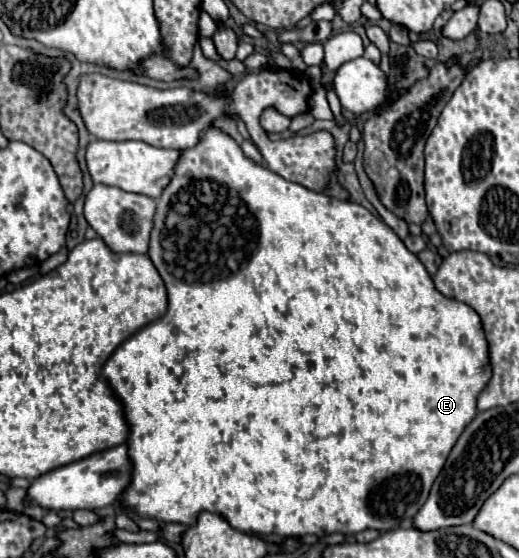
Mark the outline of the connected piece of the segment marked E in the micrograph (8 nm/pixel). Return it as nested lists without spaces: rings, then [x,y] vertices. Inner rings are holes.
[[[207,127],[195,147],[183,149],[179,153],[179,161],[175,165],[173,179],[169,181],[169,185],[163,189],[163,193],[157,199],[157,211],[155,211],[155,217],[153,217],[153,229],[151,229],[151,241],[149,241],[147,255],[153,261],[155,269],[159,271],[159,275],[161,275],[161,279],[167,287],[167,299],[169,299],[167,313],[161,319],[157,319],[157,321],[149,323],[147,327],[143,327],[141,331],[137,331],[135,335],[131,335],[125,343],[121,343],[101,369],[101,375],[109,381],[109,387],[113,389],[113,393],[117,395],[117,399],[123,405],[125,421],[129,425],[127,455],[129,455],[129,461],[131,461],[133,469],[131,469],[129,487],[119,495],[119,503],[123,507],[131,507],[139,517],[157,519],[157,521],[163,521],[163,523],[185,523],[185,525],[195,525],[199,513],[205,509],[205,511],[211,511],[211,513],[221,513],[239,531],[253,531],[253,533],[261,533],[261,535],[275,533],[275,535],[281,535],[281,537],[359,533],[363,529],[391,531],[403,519],[415,517],[415,513],[427,501],[431,485],[433,485],[435,477],[439,475],[439,471],[443,469],[451,447],[455,445],[457,437],[463,433],[465,425],[469,425],[469,421],[475,417],[475,413],[477,413],[477,393],[481,393],[481,389],[485,387],[485,381],[489,381],[487,341],[485,341],[485,335],[483,335],[483,329],[481,329],[481,321],[479,321],[477,313],[473,313],[473,309],[469,309],[469,305],[453,301],[453,299],[437,293],[429,273],[425,271],[425,267],[417,259],[417,255],[409,253],[407,247],[403,245],[403,241],[381,219],[377,219],[371,211],[367,211],[365,207],[361,207],[357,203],[339,201],[339,199],[331,199],[325,193],[309,191],[307,187],[303,187],[299,183],[293,183],[293,181],[287,181],[281,175],[273,173],[271,169],[267,169],[263,165],[257,165],[253,159],[245,157],[245,153],[235,143],[235,139],[231,135],[227,135],[225,131],[221,131],[219,127]]]

